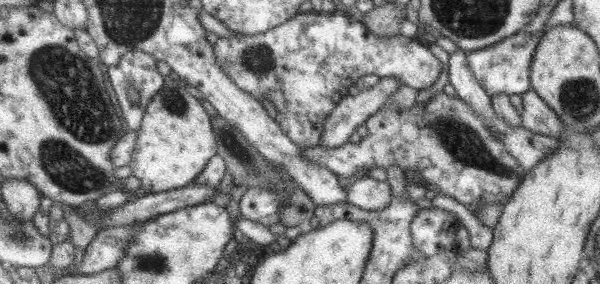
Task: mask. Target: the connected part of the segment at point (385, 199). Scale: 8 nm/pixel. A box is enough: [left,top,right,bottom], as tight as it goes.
[346,173,392,211]

